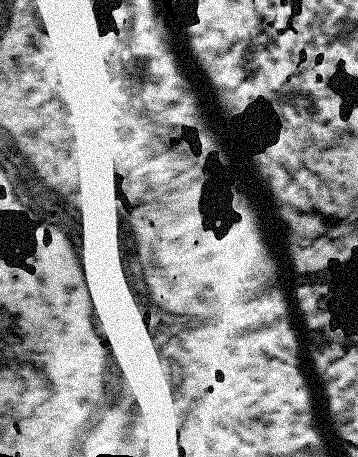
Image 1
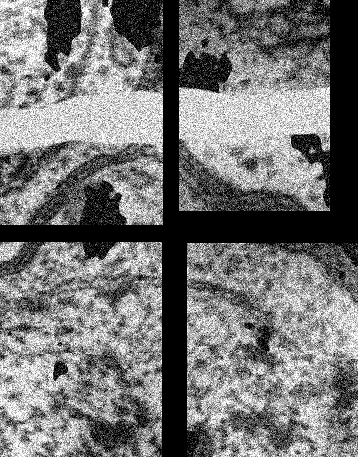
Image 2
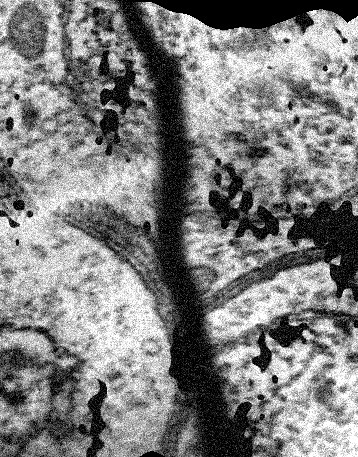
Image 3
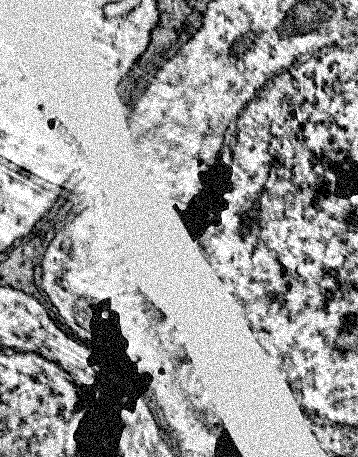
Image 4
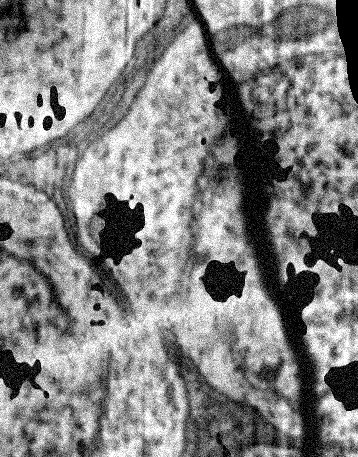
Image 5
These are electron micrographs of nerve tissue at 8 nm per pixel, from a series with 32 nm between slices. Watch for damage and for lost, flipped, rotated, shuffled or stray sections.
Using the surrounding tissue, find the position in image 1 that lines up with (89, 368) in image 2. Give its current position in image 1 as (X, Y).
(297, 163)

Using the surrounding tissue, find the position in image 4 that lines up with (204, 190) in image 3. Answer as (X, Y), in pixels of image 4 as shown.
(227, 266)

